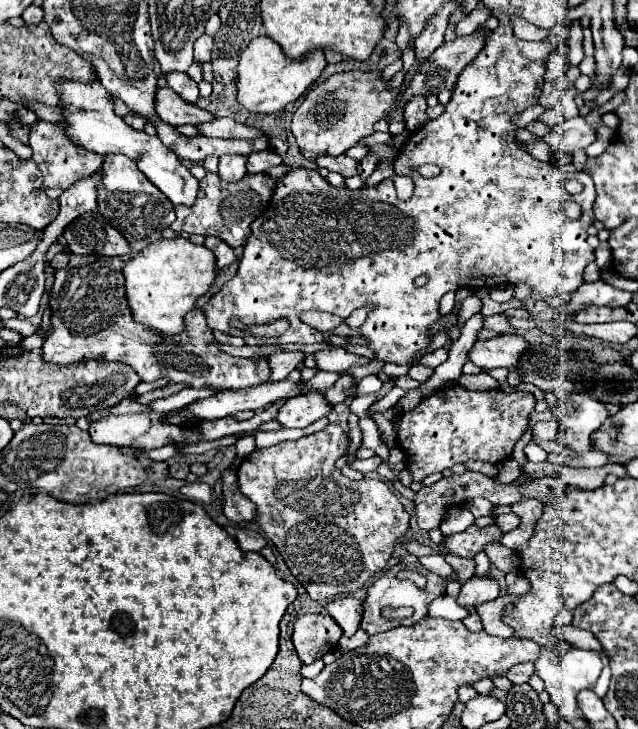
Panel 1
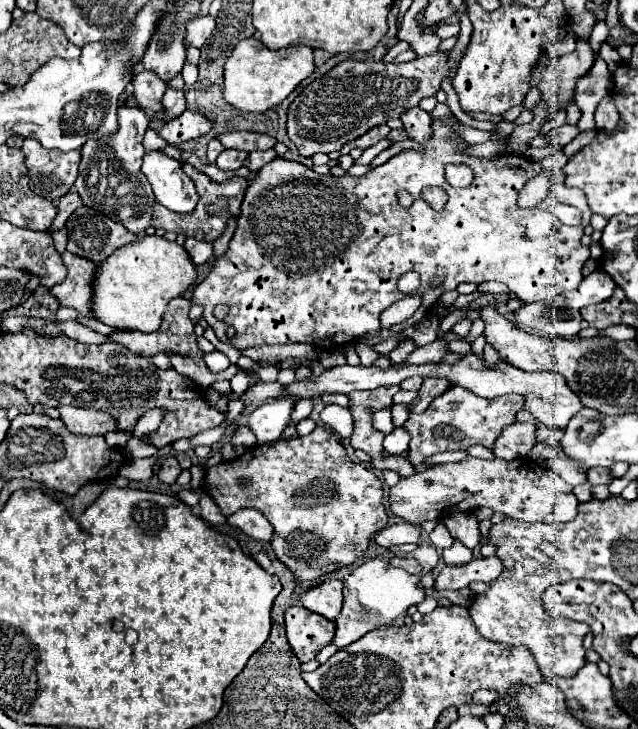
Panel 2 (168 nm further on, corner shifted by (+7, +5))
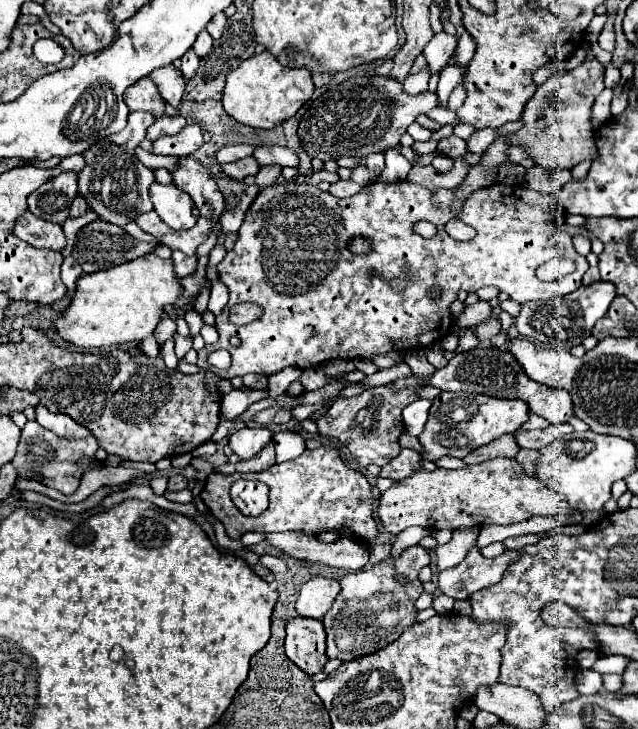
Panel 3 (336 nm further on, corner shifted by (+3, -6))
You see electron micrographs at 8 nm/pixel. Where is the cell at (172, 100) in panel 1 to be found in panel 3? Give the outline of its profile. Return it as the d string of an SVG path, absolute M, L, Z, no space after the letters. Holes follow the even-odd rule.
M149 77L139 79L139 83L133 83L127 89L125 101L131 111L147 111L155 117L161 117L165 113L165 101Z

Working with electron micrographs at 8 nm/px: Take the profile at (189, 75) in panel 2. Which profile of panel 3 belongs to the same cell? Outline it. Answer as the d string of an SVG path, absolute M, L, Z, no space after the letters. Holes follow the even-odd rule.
M189 49L189 51L181 57L181 71L183 71L185 79L193 79L193 75L197 75L197 67L199 67L199 57L195 55L193 49Z

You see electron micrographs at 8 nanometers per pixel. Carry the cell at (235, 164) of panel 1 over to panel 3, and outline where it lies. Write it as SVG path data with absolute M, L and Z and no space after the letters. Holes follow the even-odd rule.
M245 157L245 159L233 161L233 163L225 163L225 165L221 165L221 169L227 177L241 181L247 175L255 175L255 171L259 171L259 163L255 163L253 157Z

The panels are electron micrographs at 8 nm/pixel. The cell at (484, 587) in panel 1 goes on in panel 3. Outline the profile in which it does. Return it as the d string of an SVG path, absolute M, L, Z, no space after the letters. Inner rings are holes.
M477 547L469 551L463 563L439 573L439 589L453 599L467 599L471 593L497 585L503 579L505 567L517 559L515 551L505 551L495 559L485 559Z

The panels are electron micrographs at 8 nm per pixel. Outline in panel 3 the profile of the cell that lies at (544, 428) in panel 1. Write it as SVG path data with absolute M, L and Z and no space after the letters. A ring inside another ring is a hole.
M513 433L501 435L499 439L491 441L487 447L479 447L479 451L473 451L471 455L465 457L465 463L483 463L495 457L507 457L507 459L515 459L519 453L519 443L515 439Z

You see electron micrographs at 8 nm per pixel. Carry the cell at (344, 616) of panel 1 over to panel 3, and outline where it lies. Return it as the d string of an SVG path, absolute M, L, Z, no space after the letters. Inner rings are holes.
M313 577L309 579L299 593L299 599L295 603L297 613L301 617L311 617L311 619L323 619L325 613L331 609L331 603L339 595L341 585L335 579L325 579L325 577Z

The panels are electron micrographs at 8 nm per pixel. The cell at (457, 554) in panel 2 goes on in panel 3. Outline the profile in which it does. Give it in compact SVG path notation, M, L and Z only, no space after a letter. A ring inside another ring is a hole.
M455 529L453 539L435 549L437 567L447 569L447 567L455 567L459 561L463 561L467 557L467 553L475 547L477 535L479 535L479 529Z

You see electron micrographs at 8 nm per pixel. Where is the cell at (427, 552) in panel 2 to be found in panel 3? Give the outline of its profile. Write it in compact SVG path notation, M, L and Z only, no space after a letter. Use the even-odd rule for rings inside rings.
M415 545L401 553L399 559L385 559L367 571L357 571L345 575L341 583L341 593L335 599L331 611L323 617L327 633L327 655L329 659L353 661L357 657L375 653L385 645L393 643L405 627L415 623L415 601L423 593L423 583L419 581L421 567L431 565L431 555L427 549ZM401 573L411 579L409 585L397 583L395 575Z

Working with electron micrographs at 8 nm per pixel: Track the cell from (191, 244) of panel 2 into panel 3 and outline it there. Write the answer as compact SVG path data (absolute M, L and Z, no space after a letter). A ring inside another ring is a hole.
M173 251L173 263L175 263L175 273L181 279L197 271L197 257L187 257L181 251Z

